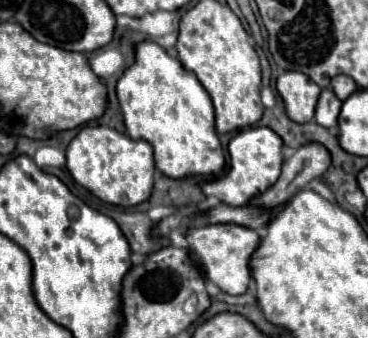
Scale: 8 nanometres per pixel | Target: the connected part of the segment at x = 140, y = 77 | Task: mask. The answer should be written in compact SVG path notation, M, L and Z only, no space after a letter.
M155 42L135 44L135 62L117 80L117 100L123 112L127 134L133 140L147 140L155 150L155 166L171 178L187 174L219 174L225 166L221 142L215 132L211 98L203 92L197 76L169 56Z

